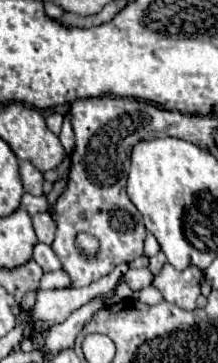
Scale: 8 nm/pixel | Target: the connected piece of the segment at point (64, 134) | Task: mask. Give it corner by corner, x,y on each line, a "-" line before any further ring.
65,117
65,123
61,127
61,133
59,133
59,141
63,145
63,149
67,151
67,155
73,151
73,145
75,145
75,139
73,139
73,129
71,129
71,123
69,119

